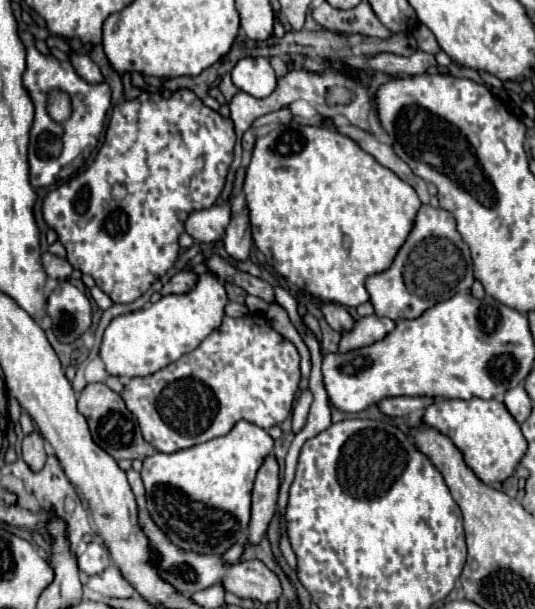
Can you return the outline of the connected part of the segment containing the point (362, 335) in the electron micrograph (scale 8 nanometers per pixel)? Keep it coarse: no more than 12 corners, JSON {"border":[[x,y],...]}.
{"border":[[361,317],[341,335],[339,353],[383,339],[395,321]]}

